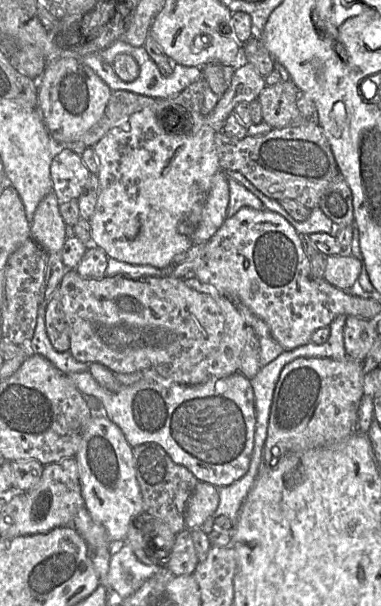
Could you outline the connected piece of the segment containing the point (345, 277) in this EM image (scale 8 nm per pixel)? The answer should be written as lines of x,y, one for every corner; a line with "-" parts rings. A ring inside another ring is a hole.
339,254
325,257
326,269
324,279
341,290
357,290
361,262
352,254

